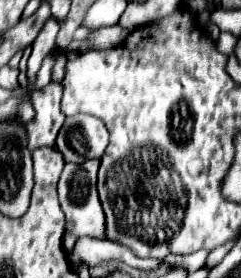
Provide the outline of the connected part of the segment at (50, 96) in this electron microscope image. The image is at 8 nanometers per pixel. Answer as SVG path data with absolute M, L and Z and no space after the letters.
M50 83L40 91L32 91L30 99L38 115L32 123L24 123L24 127L28 127L28 147L34 151L44 145L54 145L56 135L64 123L64 115L60 113L62 85Z

